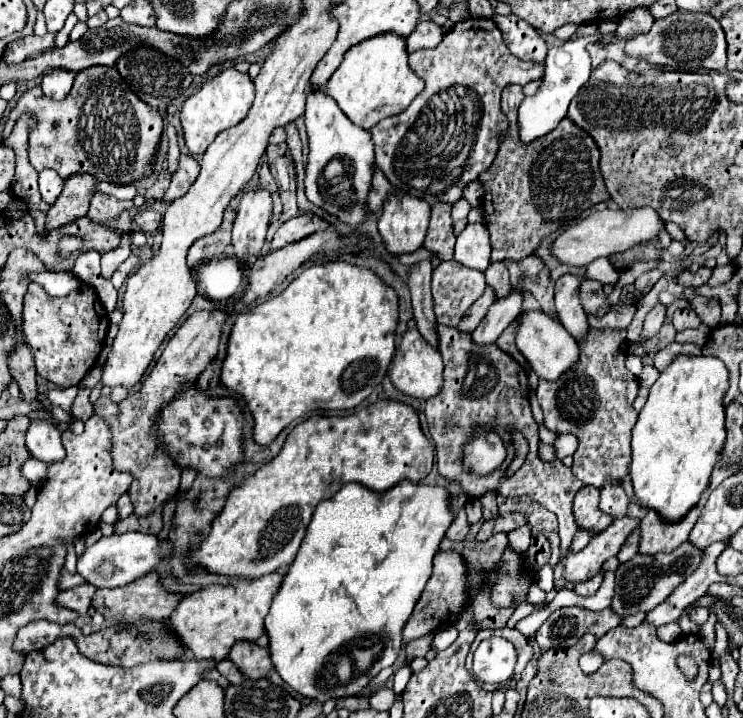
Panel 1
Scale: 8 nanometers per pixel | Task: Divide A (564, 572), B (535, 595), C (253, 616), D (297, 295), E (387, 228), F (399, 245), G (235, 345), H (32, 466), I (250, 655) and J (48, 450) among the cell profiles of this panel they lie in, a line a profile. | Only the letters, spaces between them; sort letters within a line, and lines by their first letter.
A
B
C
D G
E F
H
I
J

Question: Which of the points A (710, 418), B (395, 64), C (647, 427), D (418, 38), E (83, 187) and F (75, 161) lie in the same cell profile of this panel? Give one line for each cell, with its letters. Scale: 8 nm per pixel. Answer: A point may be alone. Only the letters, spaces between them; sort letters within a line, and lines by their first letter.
A C
B
D
E
F

